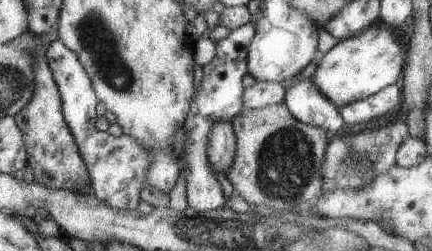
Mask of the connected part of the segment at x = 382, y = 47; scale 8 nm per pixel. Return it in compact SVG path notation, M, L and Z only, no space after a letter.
M377 23L355 36L339 41L319 61L312 82L318 85L324 96L330 99L337 109L370 98L387 86L396 84L404 74L408 48L408 45L399 44L396 31Z

